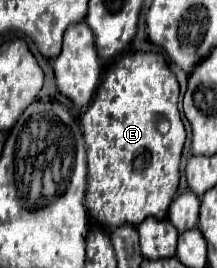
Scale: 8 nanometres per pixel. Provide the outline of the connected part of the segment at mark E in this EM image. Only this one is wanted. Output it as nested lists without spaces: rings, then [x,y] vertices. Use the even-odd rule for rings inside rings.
[[[133,52],[121,56],[113,64],[113,68],[103,76],[93,102],[81,116],[89,162],[89,186],[85,196],[85,208],[89,210],[91,218],[107,230],[125,224],[139,226],[149,216],[157,220],[163,220],[167,216],[169,204],[173,202],[179,188],[179,162],[187,136],[177,102],[179,82],[175,74],[169,70],[165,58],[157,52]],[[159,118],[165,118],[171,124],[171,130],[165,136],[157,130]]]

